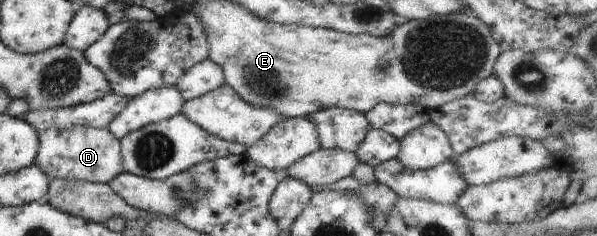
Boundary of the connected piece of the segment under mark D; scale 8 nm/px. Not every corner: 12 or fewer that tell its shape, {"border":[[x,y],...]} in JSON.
{"border":[[107,128],[35,131],[50,179],[108,183],[123,173]]}

